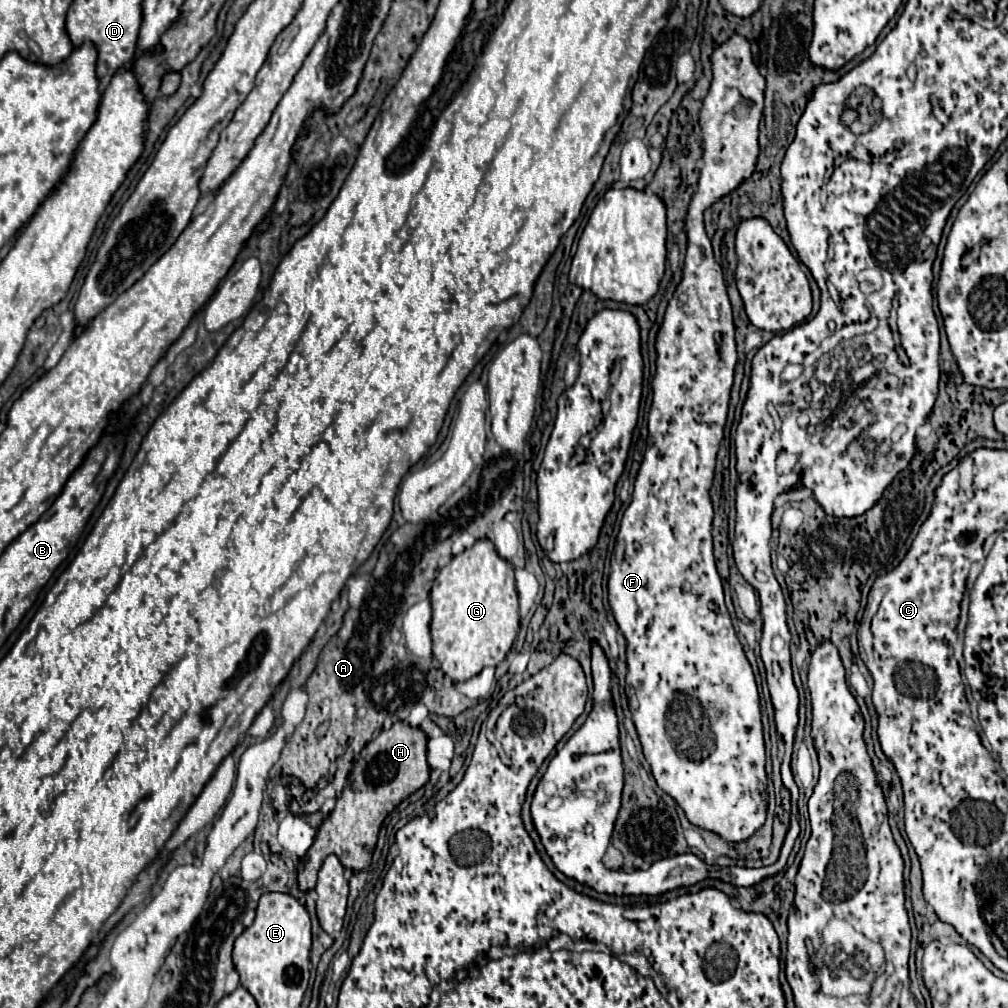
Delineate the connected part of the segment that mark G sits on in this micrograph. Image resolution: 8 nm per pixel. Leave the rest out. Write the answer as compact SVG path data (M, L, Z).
M477 540L437 572L431 590L431 638L439 668L453 682L467 682L487 666L497 666L519 630L519 600L513 568L499 558L489 540Z

